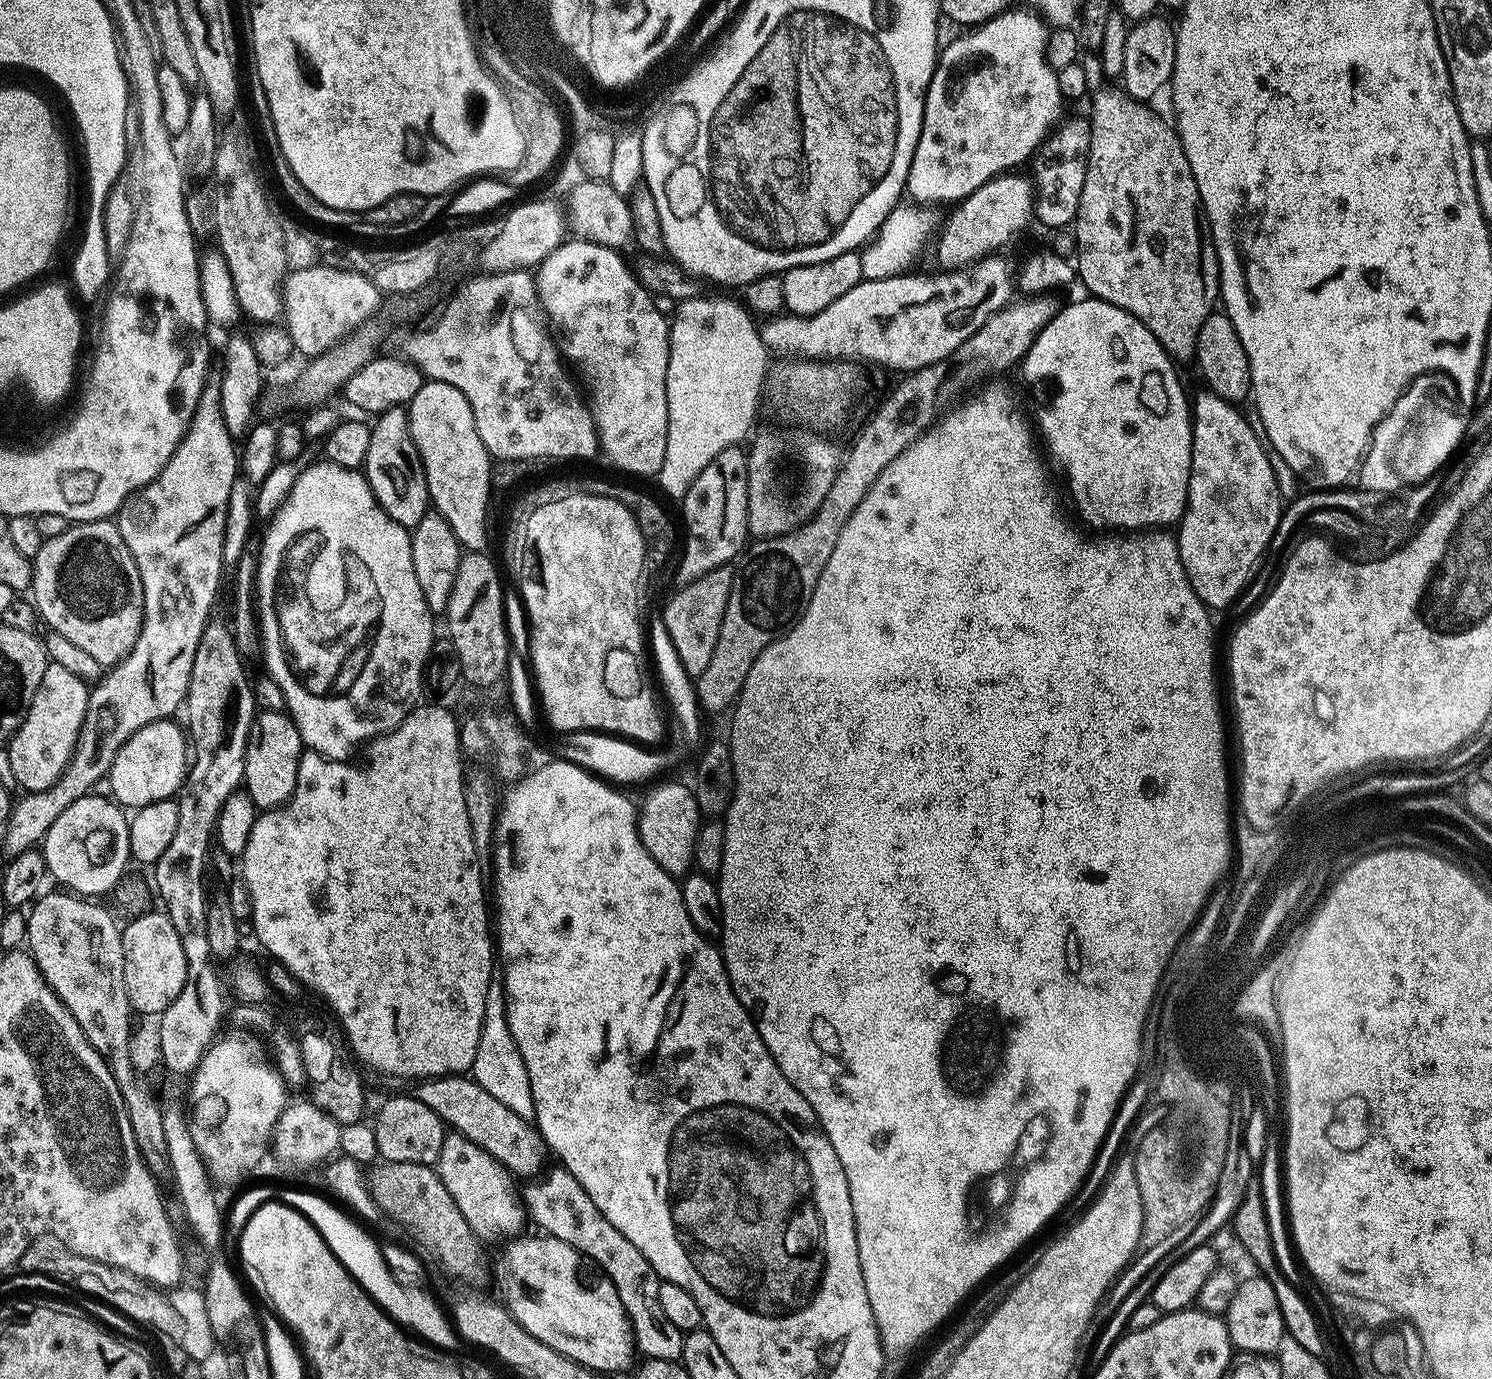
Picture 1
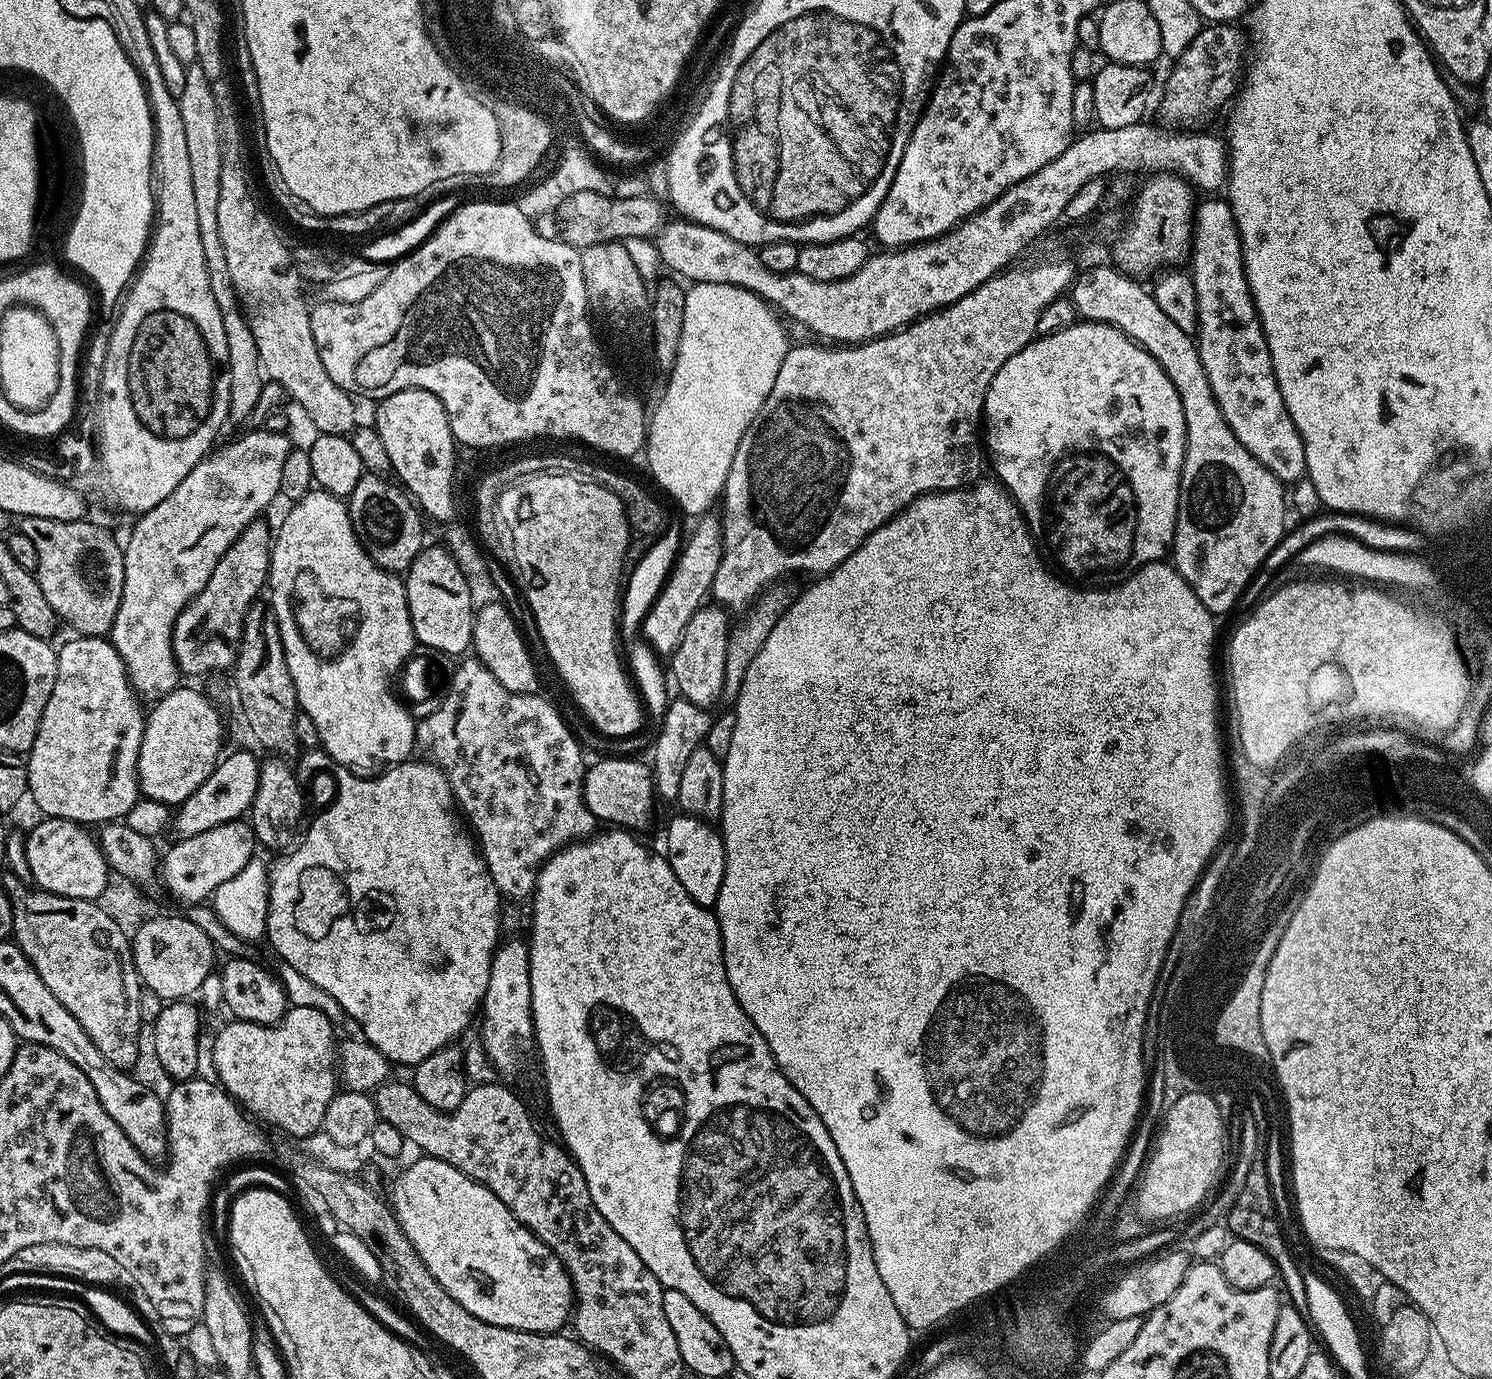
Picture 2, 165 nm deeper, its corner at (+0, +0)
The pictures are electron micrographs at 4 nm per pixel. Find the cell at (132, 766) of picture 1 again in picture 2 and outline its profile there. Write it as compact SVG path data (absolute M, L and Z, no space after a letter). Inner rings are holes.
M177 686L170 694L166 694L160 700L151 705L144 722L142 734L142 746L138 750L138 782L140 783L141 797L157 800L169 806L178 806L210 774L222 759L220 747L224 744L224 724L220 721L220 712L199 692L196 688L184 688Z

